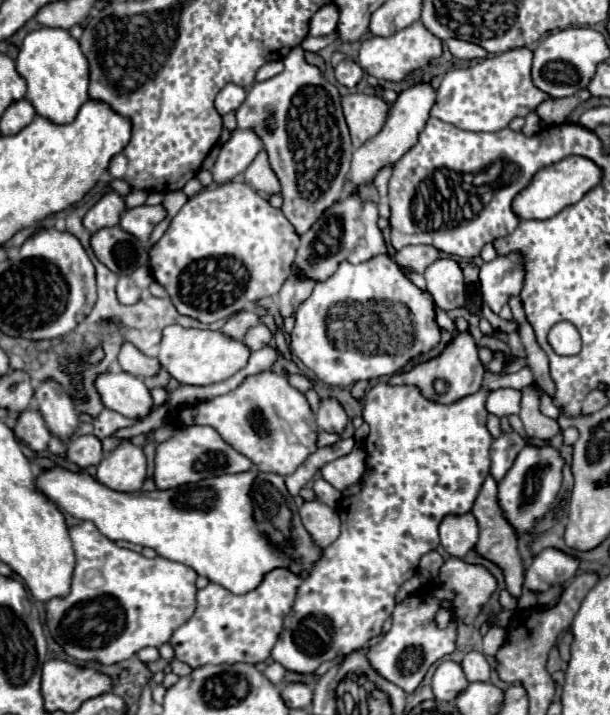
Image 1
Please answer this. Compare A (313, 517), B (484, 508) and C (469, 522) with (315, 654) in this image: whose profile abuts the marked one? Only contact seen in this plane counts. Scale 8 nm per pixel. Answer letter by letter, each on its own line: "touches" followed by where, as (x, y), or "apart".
A: touches (340, 530)
B: touches (479, 491)
C: touches (442, 520)

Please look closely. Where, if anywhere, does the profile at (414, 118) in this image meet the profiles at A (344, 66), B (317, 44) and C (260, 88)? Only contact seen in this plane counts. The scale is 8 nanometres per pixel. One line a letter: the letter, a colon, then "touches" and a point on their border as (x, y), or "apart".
A: apart
B: apart
C: touches (349, 168)

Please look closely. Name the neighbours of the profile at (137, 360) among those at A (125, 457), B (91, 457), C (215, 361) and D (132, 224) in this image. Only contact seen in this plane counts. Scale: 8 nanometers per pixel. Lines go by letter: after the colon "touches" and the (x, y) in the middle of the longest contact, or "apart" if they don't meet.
A: apart
B: apart
C: touches (158, 361)
D: apart

